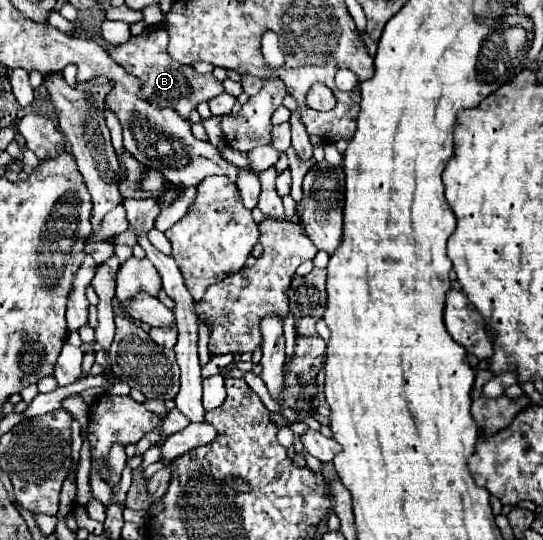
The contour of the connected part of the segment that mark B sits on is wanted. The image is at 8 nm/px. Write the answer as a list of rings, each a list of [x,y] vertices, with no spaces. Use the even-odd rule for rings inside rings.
[[[149,28],[137,38],[129,38],[121,46],[111,46],[109,56],[123,66],[129,74],[137,76],[143,82],[143,94],[159,104],[177,110],[183,118],[189,118],[191,110],[197,108],[199,102],[211,100],[223,92],[223,84],[213,74],[197,74],[191,66],[175,62],[167,54],[167,30],[165,28]]]

